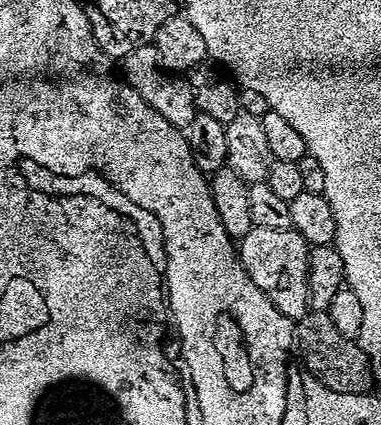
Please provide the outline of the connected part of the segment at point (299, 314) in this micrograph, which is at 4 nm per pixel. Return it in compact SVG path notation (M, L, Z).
M254 225L239 241L241 265L247 271L251 283L255 283L255 287L259 287L263 295L267 295L267 299L280 313L294 319L300 319L310 312L307 295L310 248L303 235L299 235L299 231L293 228L274 231Z

